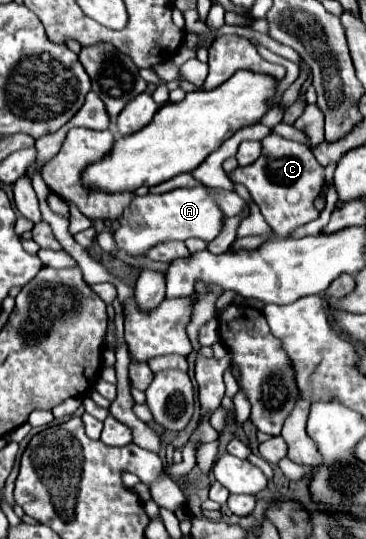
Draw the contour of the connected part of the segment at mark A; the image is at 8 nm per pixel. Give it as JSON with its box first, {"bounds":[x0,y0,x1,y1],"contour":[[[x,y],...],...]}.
{"bounds":[114,187,224,257],"contour":[[[202,187],[198,189],[174,189],[162,195],[144,195],[134,197],[118,219],[118,229],[114,229],[114,243],[132,257],[146,255],[154,245],[164,241],[186,241],[190,237],[200,237],[212,241],[222,229],[224,213],[220,207],[206,195]]]}

